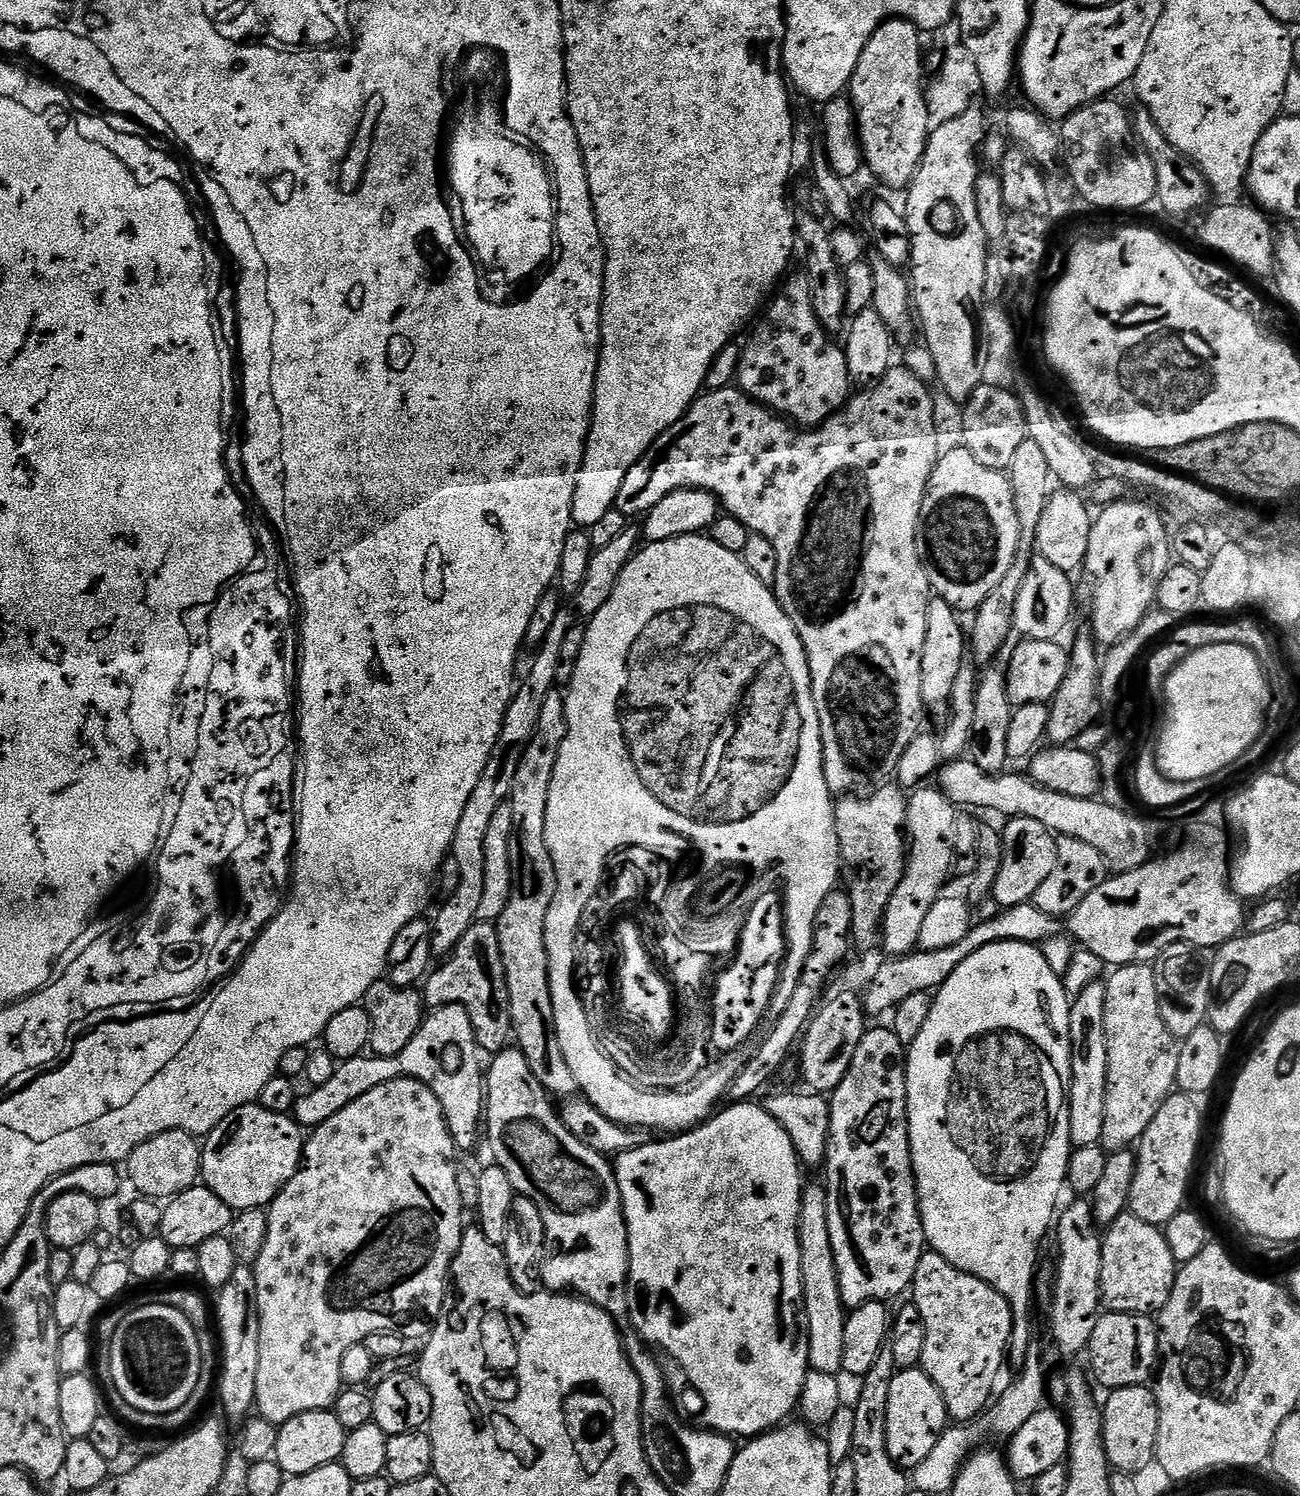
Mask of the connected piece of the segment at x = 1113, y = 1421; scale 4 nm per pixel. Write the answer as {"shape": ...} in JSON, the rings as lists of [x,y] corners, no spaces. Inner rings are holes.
{"shape":[[[1139,1384],[1125,1388],[1113,1388],[1107,1393],[1108,1401],[1103,1401],[1104,1413],[1104,1445],[1109,1465],[1118,1472],[1141,1474],[1148,1467],[1153,1467],[1158,1442],[1158,1402],[1155,1391],[1151,1387]]]}

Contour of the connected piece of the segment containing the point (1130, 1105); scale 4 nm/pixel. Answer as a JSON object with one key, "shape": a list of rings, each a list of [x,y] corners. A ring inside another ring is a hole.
{"shape":[[[1151,963],[1122,964],[1106,980],[1106,1122],[1100,1144],[1109,1153],[1139,1145],[1146,1126],[1176,1088],[1180,1044],[1166,1030],[1158,1006],[1158,982]]]}

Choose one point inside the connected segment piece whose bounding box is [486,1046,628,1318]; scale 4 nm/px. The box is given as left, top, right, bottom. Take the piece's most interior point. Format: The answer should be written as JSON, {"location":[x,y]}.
{"location":[586,1236]}

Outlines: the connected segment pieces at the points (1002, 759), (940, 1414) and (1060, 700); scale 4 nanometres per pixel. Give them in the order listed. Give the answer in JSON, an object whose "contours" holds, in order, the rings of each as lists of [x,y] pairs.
{"contours":[[[[1016,631],[1009,634],[995,661],[983,669],[977,681],[970,758],[986,774],[999,775],[1003,773],[1007,767],[1005,764],[1008,764],[1010,760],[1007,754],[1006,740],[1014,709],[1006,694],[1006,676],[1009,660],[1013,657],[1013,652],[1019,646],[1021,639],[1020,634]]],[[[917,1366],[897,1371],[890,1382],[886,1407],[886,1446],[897,1467],[903,1470],[917,1468],[930,1455],[930,1450],[934,1450],[938,1438],[942,1438],[949,1426],[946,1402],[924,1369]]],[[[1088,634],[1078,637],[1073,644],[1070,644],[1066,678],[1062,678],[1062,686],[1058,686],[1058,694],[1050,702],[1048,710],[1048,735],[1046,740],[1049,745],[1075,745],[1078,734],[1082,734],[1082,730],[1090,727],[1097,719],[1096,711],[1101,711],[1102,659],[1100,660],[1096,651],[1098,651],[1098,645],[1095,639]]]]}

